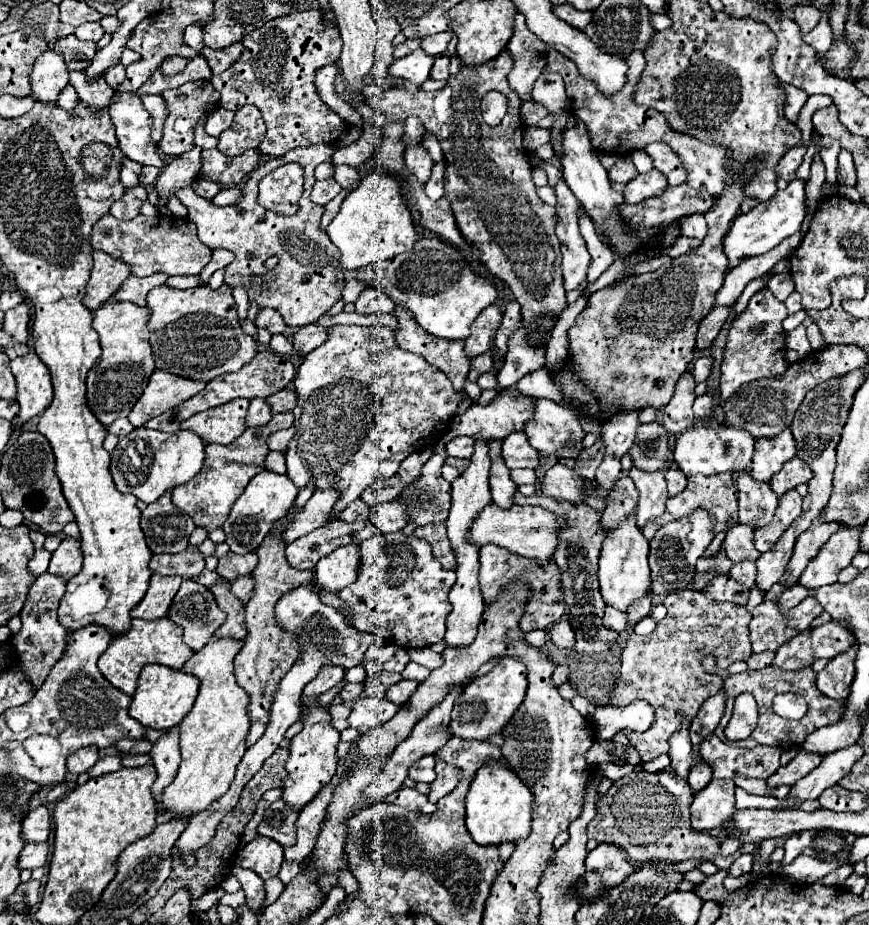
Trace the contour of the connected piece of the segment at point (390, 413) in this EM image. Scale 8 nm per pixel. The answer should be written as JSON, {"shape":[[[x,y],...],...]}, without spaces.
{"shape":[[[333,325],[331,331],[329,331],[327,343],[323,343],[321,347],[317,347],[315,351],[311,351],[309,355],[303,357],[303,363],[299,365],[299,371],[297,371],[297,377],[295,377],[293,385],[295,385],[295,391],[299,393],[297,407],[293,409],[293,417],[295,417],[293,427],[297,429],[297,435],[291,439],[289,449],[285,453],[285,457],[287,457],[287,477],[299,489],[303,489],[303,487],[315,487],[315,489],[335,487],[335,489],[339,489],[341,499],[335,505],[335,515],[333,517],[337,517],[353,499],[359,499],[359,495],[375,479],[383,479],[383,477],[395,475],[399,465],[401,465],[401,461],[407,459],[407,455],[411,455],[415,451],[421,451],[423,447],[427,449],[427,445],[431,445],[431,443],[425,443],[425,441],[437,441],[443,435],[443,431],[449,427],[449,421],[455,417],[455,411],[457,411],[459,403],[467,397],[467,393],[453,389],[451,381],[447,379],[447,375],[441,369],[433,367],[431,363],[427,363],[423,357],[419,357],[415,353],[407,353],[407,351],[399,349],[399,345],[395,343],[393,329],[389,329],[389,327],[355,327],[355,325],[343,327],[343,325]]]}

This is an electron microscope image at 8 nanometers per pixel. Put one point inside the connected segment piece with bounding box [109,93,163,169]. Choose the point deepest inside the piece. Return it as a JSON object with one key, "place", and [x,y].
{"place":[127,113]}

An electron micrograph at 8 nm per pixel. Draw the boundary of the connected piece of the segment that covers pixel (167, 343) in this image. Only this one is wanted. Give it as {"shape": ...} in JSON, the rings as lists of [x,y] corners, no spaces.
{"shape":[[[227,283],[217,291],[207,285],[185,291],[163,285],[149,293],[147,305],[151,309],[149,331],[157,369],[207,383],[223,373],[239,371],[255,357],[257,343],[241,329],[235,299]]]}

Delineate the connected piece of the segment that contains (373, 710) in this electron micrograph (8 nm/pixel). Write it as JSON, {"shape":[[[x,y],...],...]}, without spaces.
{"shape":[[[361,697],[355,701],[353,711],[349,715],[349,725],[361,733],[387,723],[401,707],[391,703],[389,699],[379,697]]]}

